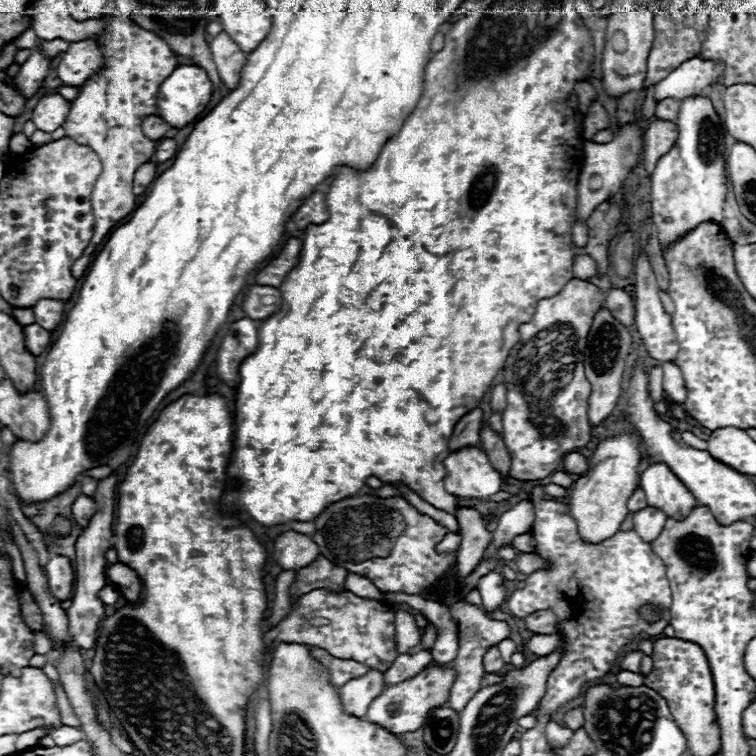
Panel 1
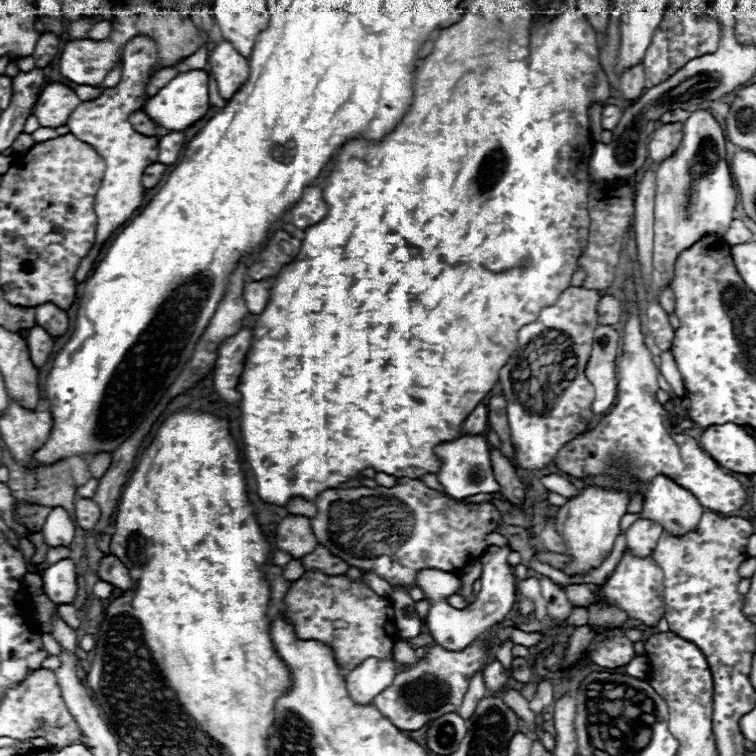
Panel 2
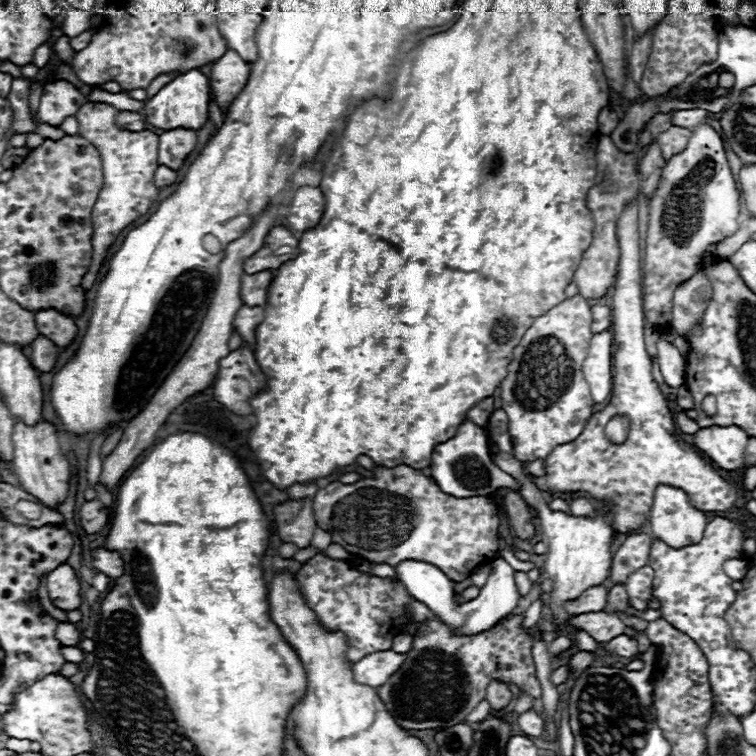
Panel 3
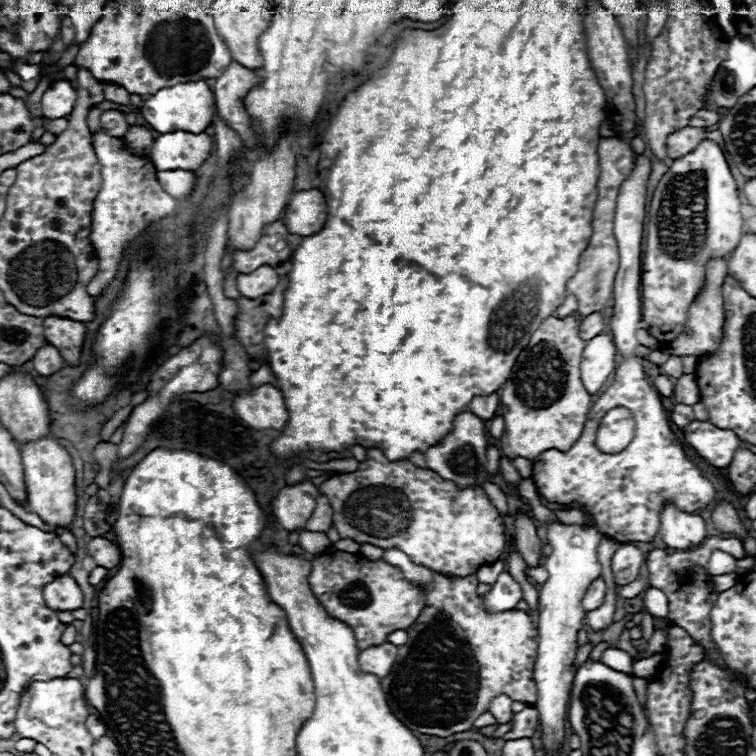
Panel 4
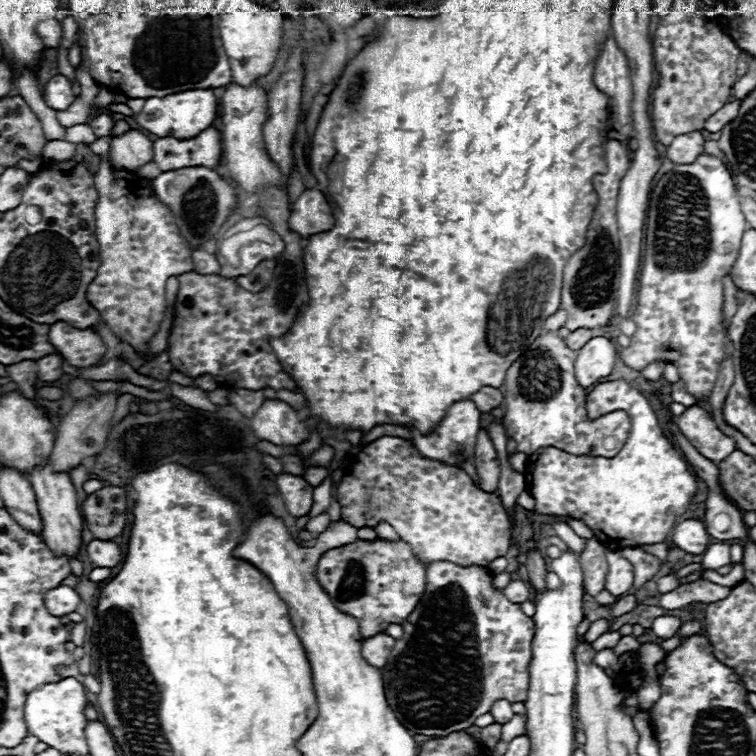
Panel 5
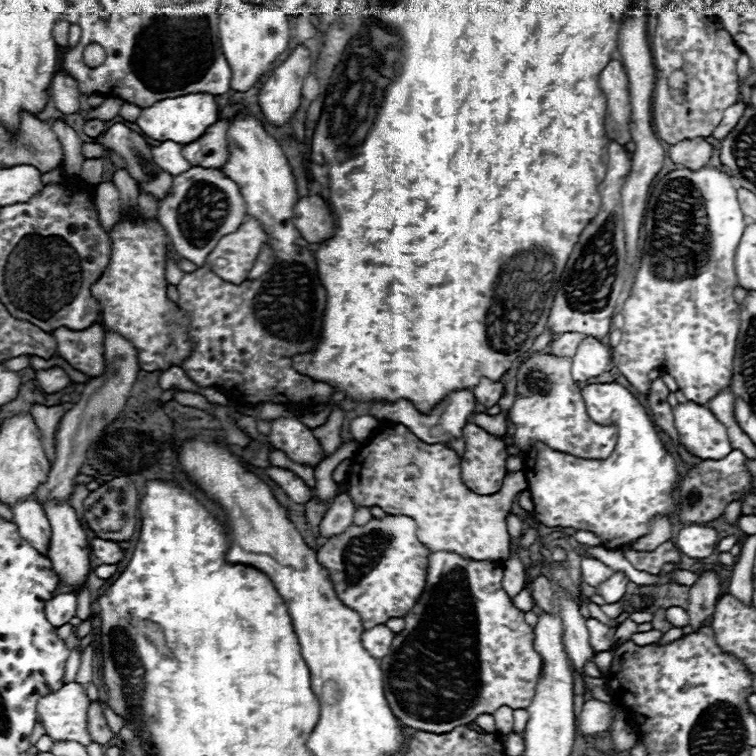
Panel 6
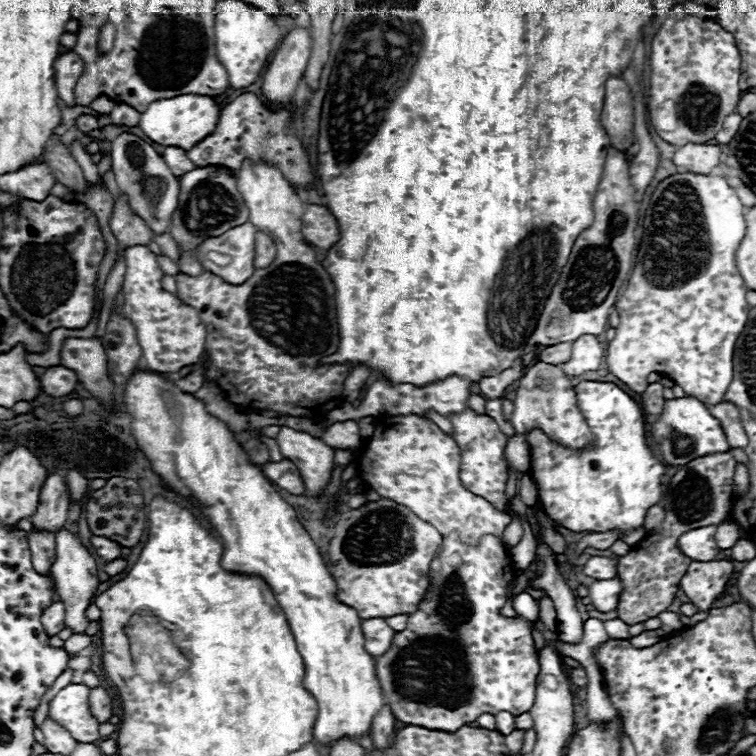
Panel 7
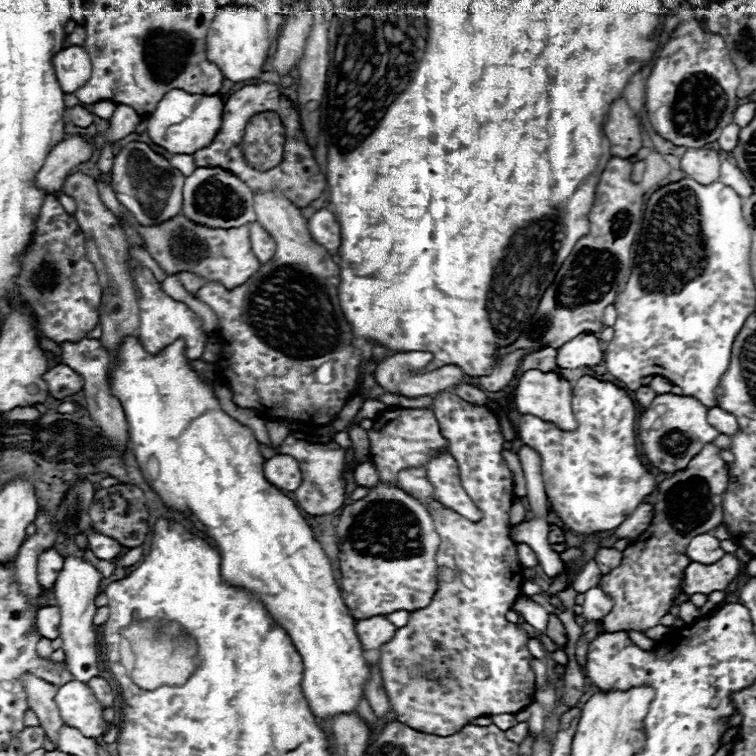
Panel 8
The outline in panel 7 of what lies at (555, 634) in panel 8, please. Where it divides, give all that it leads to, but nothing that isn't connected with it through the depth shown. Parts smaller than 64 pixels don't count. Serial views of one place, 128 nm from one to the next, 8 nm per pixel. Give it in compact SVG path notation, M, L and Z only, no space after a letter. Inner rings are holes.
M542 596L538 598L538 606L540 606L540 620L550 628L550 630L556 630L558 626L558 620L556 620L556 610L554 610L554 604L548 596Z

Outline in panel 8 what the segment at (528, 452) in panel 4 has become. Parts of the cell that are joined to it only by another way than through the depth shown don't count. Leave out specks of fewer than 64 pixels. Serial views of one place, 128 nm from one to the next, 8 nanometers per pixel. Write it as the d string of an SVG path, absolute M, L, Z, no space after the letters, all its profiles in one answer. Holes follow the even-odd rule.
M526 370L516 386L516 394L514 394L514 402L516 402L516 410L520 416L538 416L546 422L552 422L554 426L558 426L560 430L576 430L578 422L574 418L572 412L572 386L568 380L564 380L560 374L556 372L542 372L542 370Z

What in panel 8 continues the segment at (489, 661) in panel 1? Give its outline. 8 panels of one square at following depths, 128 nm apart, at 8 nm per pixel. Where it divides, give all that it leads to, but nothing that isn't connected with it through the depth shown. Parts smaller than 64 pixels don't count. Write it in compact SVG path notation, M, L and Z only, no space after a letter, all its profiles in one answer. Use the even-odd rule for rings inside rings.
M496 714L496 716L492 716L492 720L494 720L494 724L496 724L500 730L508 730L508 728L512 728L514 724L518 724L514 714Z

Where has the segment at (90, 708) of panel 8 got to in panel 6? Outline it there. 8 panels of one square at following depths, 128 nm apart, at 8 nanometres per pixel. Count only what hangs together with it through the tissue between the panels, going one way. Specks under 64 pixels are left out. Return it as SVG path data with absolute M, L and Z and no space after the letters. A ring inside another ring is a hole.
M68 682L60 690L42 696L36 704L36 712L46 736L50 736L54 742L72 740L82 746L90 744L86 710L86 690L76 682Z

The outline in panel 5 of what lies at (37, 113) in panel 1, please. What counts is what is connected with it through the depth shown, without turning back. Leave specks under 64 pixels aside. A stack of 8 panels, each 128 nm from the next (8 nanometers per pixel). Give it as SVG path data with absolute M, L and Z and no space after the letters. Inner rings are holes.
M56 74L44 86L44 102L52 110L66 110L74 102L74 90L66 76Z

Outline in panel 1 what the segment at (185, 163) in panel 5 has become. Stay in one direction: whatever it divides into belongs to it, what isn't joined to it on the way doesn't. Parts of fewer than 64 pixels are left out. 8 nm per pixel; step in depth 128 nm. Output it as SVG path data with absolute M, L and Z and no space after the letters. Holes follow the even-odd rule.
M162 138L162 140L156 144L156 154L154 154L154 158L156 158L158 162L166 162L166 160L174 158L176 152L178 152L176 140L174 140L174 138Z

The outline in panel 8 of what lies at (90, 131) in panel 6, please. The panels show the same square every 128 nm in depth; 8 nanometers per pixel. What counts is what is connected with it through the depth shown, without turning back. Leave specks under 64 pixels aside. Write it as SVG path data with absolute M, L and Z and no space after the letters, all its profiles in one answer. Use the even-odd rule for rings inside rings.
M76 106L70 114L68 114L68 120L74 124L74 126L80 126L80 128L86 128L94 122L94 114L90 114L88 110L84 110L82 106Z

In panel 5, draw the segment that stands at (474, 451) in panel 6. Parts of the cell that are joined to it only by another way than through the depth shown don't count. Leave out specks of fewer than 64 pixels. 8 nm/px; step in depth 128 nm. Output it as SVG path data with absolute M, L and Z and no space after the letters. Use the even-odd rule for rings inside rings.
M486 430L478 432L478 442L476 442L474 454L476 454L474 466L482 480L482 490L494 492L498 486L498 478L500 478L500 466L498 466L498 454L496 454L494 444L492 444L490 436L486 434Z

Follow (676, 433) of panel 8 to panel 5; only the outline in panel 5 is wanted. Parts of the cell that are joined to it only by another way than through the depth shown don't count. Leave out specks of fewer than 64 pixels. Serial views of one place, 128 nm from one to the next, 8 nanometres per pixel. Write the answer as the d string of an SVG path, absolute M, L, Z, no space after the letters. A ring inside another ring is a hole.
M690 406L682 416L676 418L676 424L686 440L712 462L722 462L736 450L736 442L722 434L710 414L698 406Z

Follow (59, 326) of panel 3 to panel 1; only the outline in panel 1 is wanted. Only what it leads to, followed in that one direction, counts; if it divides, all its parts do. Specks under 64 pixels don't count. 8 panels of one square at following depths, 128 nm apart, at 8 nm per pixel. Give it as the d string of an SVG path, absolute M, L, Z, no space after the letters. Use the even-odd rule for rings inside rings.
M42 298L36 302L36 306L32 306L36 322L42 324L42 328L46 330L54 330L60 326L62 316L64 316L64 302L60 300L50 300L50 298Z

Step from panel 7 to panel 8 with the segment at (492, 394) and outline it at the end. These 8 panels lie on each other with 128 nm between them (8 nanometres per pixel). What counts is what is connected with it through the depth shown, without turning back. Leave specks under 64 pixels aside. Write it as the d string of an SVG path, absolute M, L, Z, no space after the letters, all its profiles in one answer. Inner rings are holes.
M612 156L600 176L596 198L590 208L590 232L578 240L574 252L566 258L566 264L558 270L554 284L542 296L542 304L538 312L532 316L528 332L520 336L512 346L502 348L498 352L498 360L494 364L492 374L480 378L480 386L490 392L504 390L518 374L520 362L526 354L532 354L542 348L560 348L574 336L582 332L602 332L602 314L608 304L614 304L618 292L626 284L630 276L630 250L636 240L636 234L642 226L642 202L644 190L640 184L632 182L632 162L628 158Z

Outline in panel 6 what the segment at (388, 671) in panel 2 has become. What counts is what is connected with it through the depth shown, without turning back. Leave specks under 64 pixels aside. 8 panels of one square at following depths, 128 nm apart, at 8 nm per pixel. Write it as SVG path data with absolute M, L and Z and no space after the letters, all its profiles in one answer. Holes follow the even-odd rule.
M382 624L382 626L378 626L378 628L364 630L364 632L362 632L362 646L364 646L364 650L366 650L372 658L380 660L380 658L384 658L386 652L390 650L390 644L392 644L394 636L396 636L396 634Z

